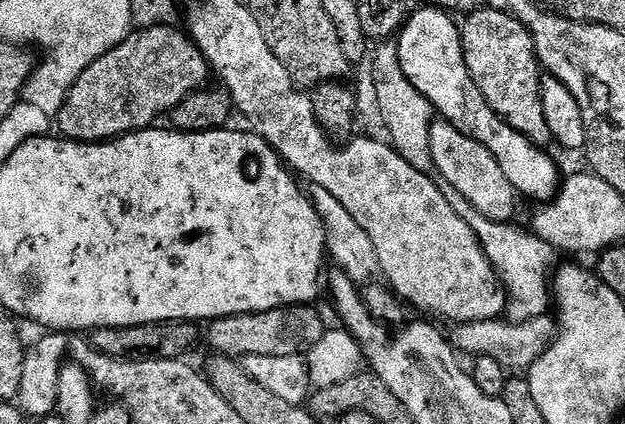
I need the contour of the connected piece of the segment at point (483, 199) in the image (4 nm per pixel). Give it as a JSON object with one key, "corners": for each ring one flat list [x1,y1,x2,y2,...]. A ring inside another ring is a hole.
{"corners":[[436,122,430,128,430,145,432,146,432,156,434,158,434,167,437,175,442,175,456,191,462,195,461,199,471,203,486,219,494,223,511,223,515,218,514,211,518,208,520,194,508,182,504,170,500,170,500,162,484,147,480,142,476,142,471,136,465,136,460,130,456,130,451,124,445,122]]}

